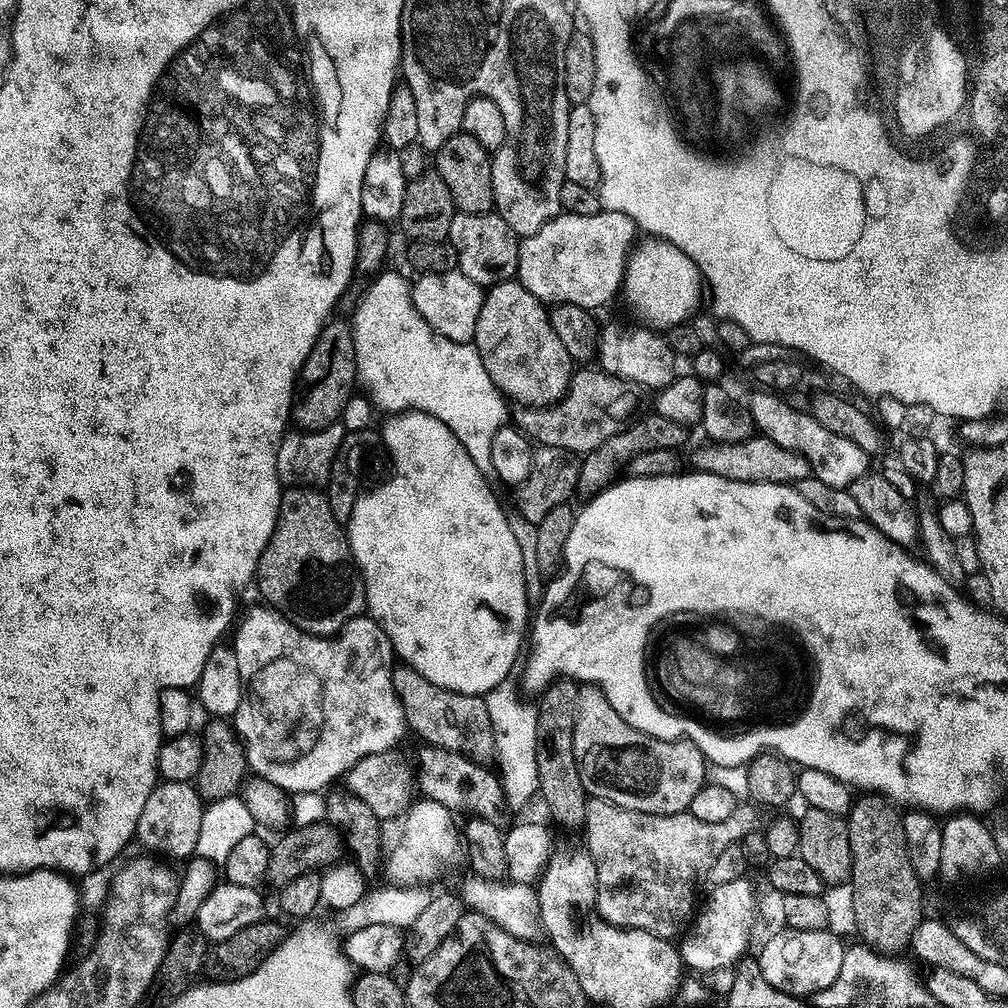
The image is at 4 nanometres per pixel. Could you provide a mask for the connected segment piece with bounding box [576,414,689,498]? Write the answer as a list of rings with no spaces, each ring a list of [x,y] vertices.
[[[655,414],[642,416],[618,434],[614,434],[614,438],[606,438],[606,442],[602,442],[602,446],[598,446],[580,460],[580,473],[576,483],[576,492],[579,495],[582,494],[584,498],[591,498],[596,493],[604,491],[605,488],[616,483],[621,475],[620,467],[628,466],[640,454],[646,454],[648,450],[683,449],[682,446],[687,442],[689,432],[685,425],[670,422],[670,418],[662,418]]]

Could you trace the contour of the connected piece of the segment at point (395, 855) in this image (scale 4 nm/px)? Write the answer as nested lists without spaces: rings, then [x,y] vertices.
[[[428,797],[415,799],[403,815],[402,832],[394,848],[391,850],[388,858],[385,857],[386,868],[384,874],[385,880],[393,887],[407,888],[414,890],[423,888],[422,886],[430,884],[454,871],[466,858],[466,850],[463,846],[463,837],[459,825],[455,824],[455,815],[448,808],[442,806],[440,802],[434,802]]]

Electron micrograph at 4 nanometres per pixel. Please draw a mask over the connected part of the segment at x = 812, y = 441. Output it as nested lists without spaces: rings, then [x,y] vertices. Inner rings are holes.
[[[756,390],[756,393],[746,400],[746,407],[752,415],[755,431],[761,437],[802,454],[809,462],[811,475],[822,478],[826,486],[848,488],[869,471],[869,453],[854,446],[850,438],[838,438],[838,434],[830,434],[830,430],[826,430],[826,426],[822,426],[822,422],[818,422],[818,418],[814,418],[811,411],[791,409],[783,395],[767,390]]]

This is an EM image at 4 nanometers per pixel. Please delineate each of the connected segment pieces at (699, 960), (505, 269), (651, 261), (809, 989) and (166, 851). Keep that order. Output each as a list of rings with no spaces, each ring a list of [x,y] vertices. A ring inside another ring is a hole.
[[[749,879],[713,885],[704,910],[695,915],[679,943],[680,957],[689,969],[708,973],[712,969],[735,965],[747,951],[750,930],[754,924],[756,902]]]
[[[495,211],[482,214],[457,212],[450,222],[447,241],[454,246],[456,268],[475,284],[491,286],[516,276],[520,240]]]
[[[644,238],[628,253],[622,298],[636,311],[640,324],[652,330],[669,330],[689,323],[697,315],[702,277],[698,266],[678,246],[659,238]]]
[[[781,927],[781,932],[776,932],[758,951],[758,959],[761,964],[761,974],[759,979],[770,982],[774,990],[782,990],[791,996],[801,998],[811,998],[818,990],[826,990],[834,978],[842,971],[842,958],[846,947],[845,941],[842,942],[832,933],[832,930],[794,930],[793,928]]]
[[[169,780],[157,783],[155,790],[146,798],[146,807],[138,814],[135,839],[138,844],[140,840],[141,846],[144,847],[141,849],[160,858],[191,857],[198,846],[199,830],[205,807],[205,801],[195,783],[170,782]]]

